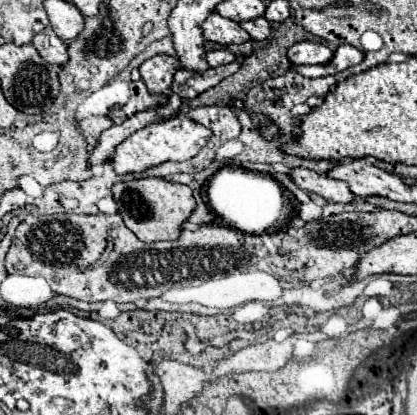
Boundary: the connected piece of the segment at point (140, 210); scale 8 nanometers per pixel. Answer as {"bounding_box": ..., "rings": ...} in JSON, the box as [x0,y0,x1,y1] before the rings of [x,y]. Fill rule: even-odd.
{"bounding_box":[112,177,196,243],"rings":[[[142,177],[132,181],[120,181],[112,187],[114,199],[118,203],[118,213],[122,215],[126,227],[146,243],[162,239],[178,239],[182,223],[190,217],[196,207],[190,187],[172,183],[160,177]]]}

